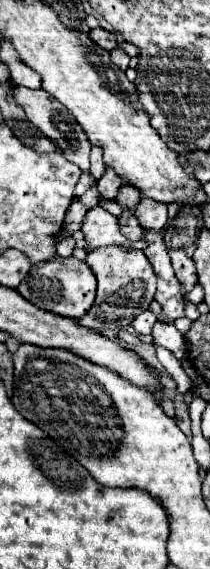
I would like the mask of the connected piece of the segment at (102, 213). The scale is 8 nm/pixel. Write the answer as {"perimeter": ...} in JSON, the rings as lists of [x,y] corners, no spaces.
{"perimeter":[[[94,207],[86,213],[82,223],[82,233],[86,237],[86,243],[90,249],[104,247],[104,245],[126,245],[126,247],[137,248],[144,251],[146,242],[144,239],[131,242],[122,233],[118,225],[118,217],[110,215],[102,207]]]}

